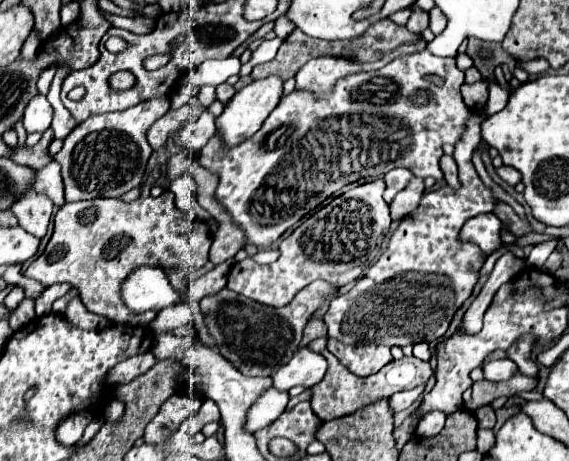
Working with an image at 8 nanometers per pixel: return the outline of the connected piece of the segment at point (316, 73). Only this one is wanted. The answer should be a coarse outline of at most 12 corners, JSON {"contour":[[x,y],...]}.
{"contour":[[422,42],[402,46],[370,64],[332,56],[306,62],[296,74],[296,90],[332,94],[340,78],[378,70],[390,60],[422,50]]}

